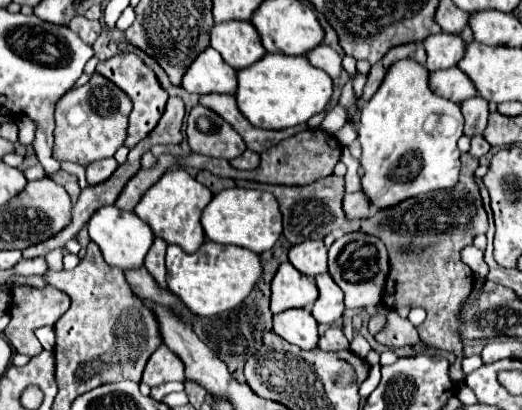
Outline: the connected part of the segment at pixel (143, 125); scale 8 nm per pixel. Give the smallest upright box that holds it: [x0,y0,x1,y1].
[96,53,168,149]

